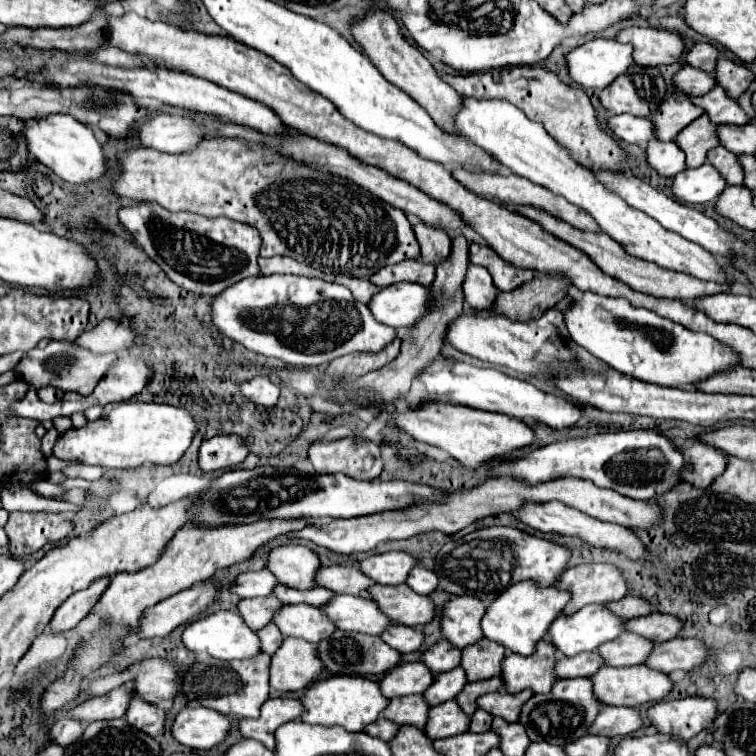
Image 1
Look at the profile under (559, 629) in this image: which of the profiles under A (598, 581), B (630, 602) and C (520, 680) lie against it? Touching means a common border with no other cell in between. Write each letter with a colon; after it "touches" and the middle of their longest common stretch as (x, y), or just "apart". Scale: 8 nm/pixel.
A: touches (584, 606)
B: touches (615, 613)
C: touches (554, 645)

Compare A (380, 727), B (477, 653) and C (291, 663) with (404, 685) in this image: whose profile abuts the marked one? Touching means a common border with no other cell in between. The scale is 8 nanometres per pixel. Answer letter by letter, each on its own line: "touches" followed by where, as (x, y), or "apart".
A: apart
B: apart
C: apart

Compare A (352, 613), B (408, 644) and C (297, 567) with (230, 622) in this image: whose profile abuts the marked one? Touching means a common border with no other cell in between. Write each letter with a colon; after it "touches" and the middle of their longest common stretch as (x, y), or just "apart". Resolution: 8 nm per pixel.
A: apart
B: apart
C: apart

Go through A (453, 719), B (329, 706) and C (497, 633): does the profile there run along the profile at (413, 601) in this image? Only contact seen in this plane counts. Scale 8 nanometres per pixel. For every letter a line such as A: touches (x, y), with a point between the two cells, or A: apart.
A: apart
B: apart
C: apart

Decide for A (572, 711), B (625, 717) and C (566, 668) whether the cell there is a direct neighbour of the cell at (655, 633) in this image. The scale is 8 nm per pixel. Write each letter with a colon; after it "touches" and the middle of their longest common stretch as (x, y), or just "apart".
A: apart
B: apart
C: apart

